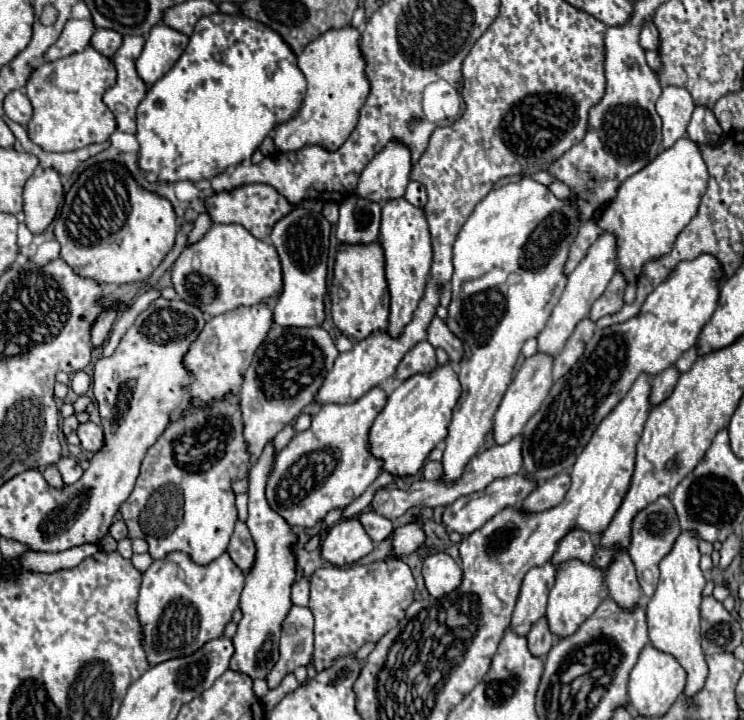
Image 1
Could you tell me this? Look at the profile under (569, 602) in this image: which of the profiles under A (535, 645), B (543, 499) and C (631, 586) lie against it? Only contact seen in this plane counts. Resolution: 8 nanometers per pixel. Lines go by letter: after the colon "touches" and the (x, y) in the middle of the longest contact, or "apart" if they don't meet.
A: touches (549, 629)
B: apart
C: touches (605, 583)

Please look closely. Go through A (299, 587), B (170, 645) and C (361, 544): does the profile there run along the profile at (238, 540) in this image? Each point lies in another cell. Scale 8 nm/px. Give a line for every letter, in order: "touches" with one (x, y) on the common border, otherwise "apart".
A: apart
B: touches (235, 563)
C: apart

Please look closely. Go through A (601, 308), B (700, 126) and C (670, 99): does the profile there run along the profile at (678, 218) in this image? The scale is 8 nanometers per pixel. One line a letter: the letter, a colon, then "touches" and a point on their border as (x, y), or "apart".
A: touches (622, 275)
B: touches (692, 140)
C: touches (675, 142)

